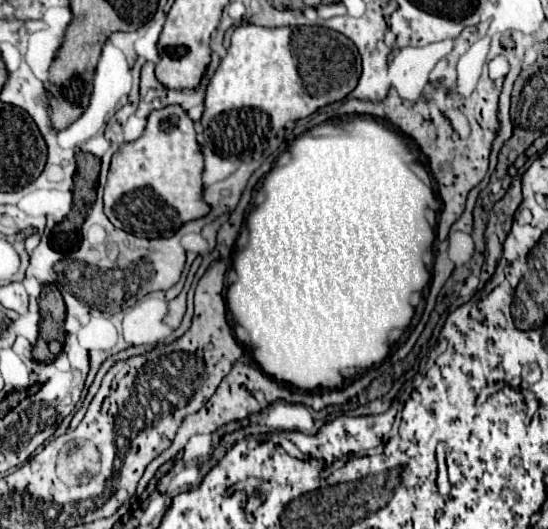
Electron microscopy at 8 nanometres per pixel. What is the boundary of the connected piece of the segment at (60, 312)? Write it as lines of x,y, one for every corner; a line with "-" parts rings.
43,285
41,297
41,331
39,331
39,347
35,347
35,359
47,359
49,351
41,345
49,341
65,341
65,303
55,285

